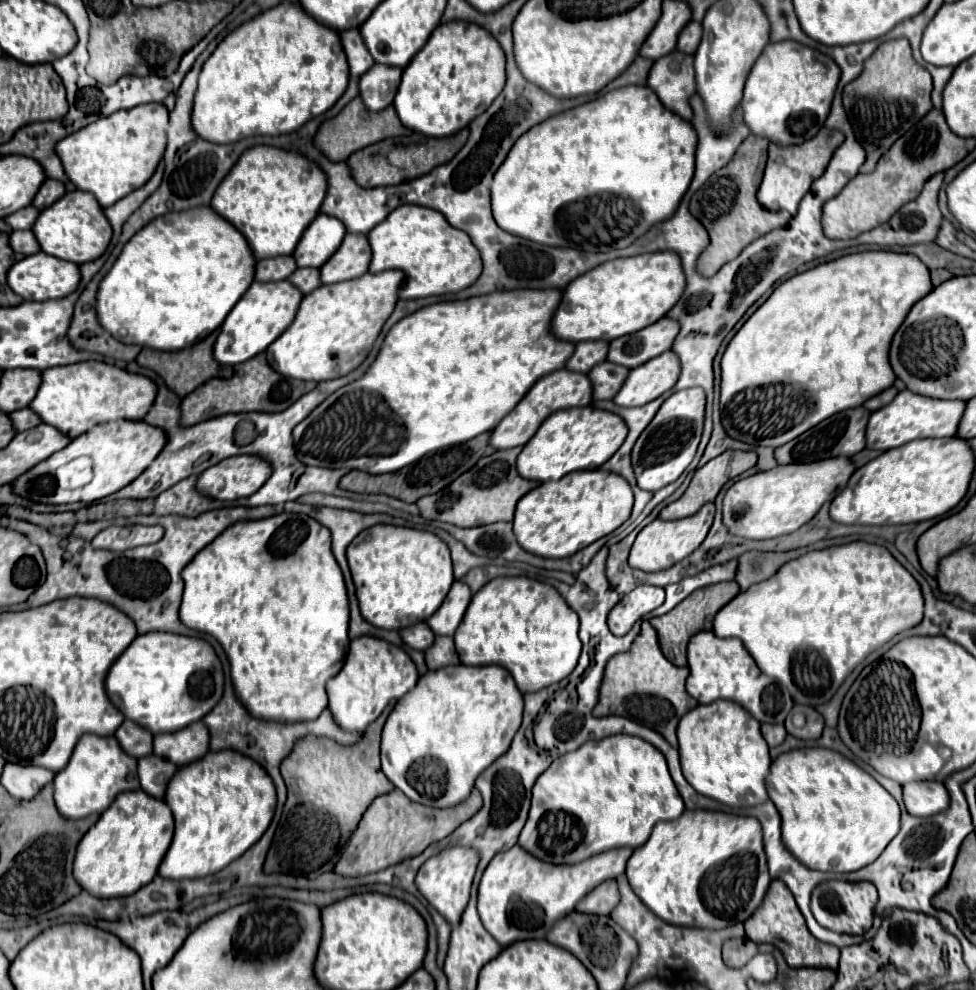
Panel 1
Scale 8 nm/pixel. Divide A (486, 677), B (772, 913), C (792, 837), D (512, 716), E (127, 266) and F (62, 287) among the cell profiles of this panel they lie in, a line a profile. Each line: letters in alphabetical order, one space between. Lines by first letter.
A D
B
C
E
F

